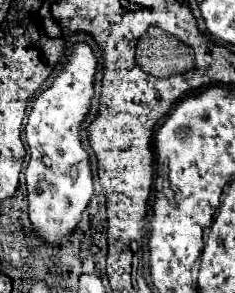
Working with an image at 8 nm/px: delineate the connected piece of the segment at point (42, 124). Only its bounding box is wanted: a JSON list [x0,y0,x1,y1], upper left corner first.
[26,42,96,244]

